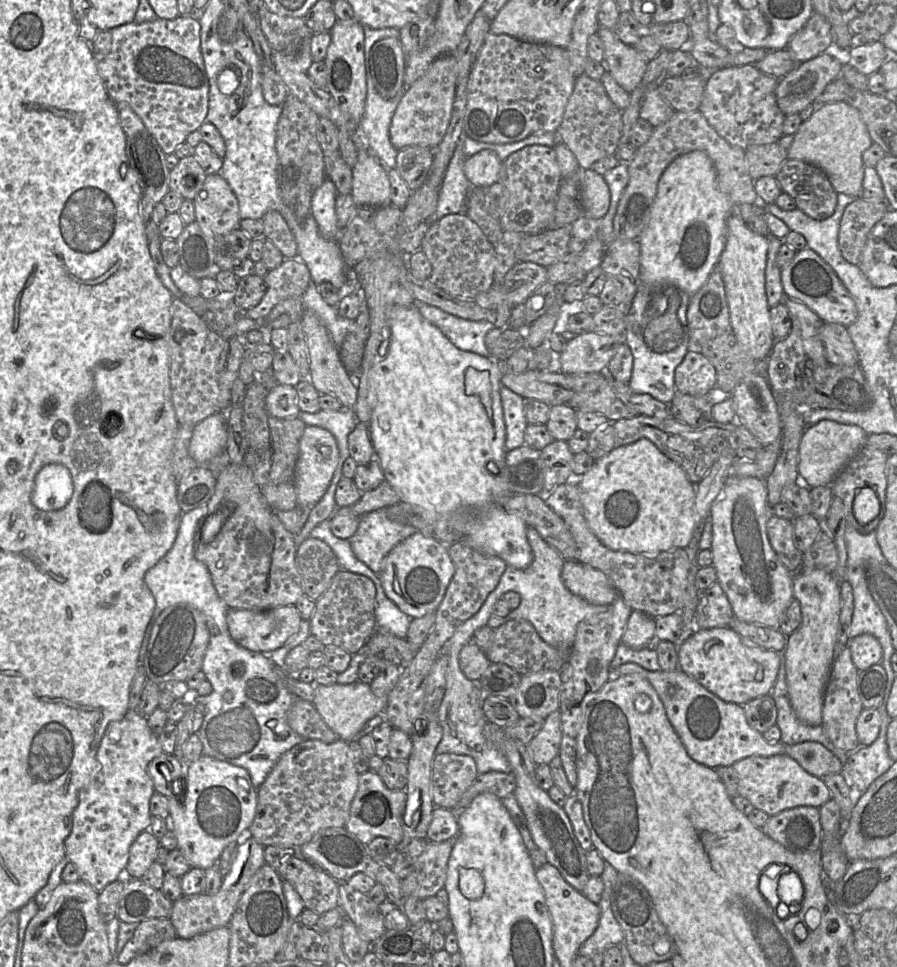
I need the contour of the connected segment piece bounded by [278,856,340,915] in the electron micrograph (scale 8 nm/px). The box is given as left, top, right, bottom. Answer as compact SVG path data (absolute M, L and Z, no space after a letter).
M302 856L291 857L278 874L293 885L307 909L323 915L339 907L340 883Z

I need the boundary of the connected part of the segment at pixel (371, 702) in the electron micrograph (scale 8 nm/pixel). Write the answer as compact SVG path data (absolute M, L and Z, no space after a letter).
M359 681L350 684L318 685L314 686L315 696L313 705L326 725L335 732L341 740L354 741L365 724L376 715L383 714L388 696L378 697L373 694L369 684Z

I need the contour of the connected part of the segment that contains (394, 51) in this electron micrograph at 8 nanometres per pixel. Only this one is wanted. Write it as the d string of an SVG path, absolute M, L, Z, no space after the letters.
M398 38L377 41L370 51L370 69L377 92L392 99L404 86L406 55Z

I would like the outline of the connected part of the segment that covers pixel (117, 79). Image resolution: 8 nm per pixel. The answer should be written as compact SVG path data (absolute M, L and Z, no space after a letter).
M199 12L179 15L175 19L157 18L143 23L127 23L98 31L91 42L93 57L109 97L127 103L155 137L163 152L172 154L188 135L206 121L209 108L209 80L201 53Z

